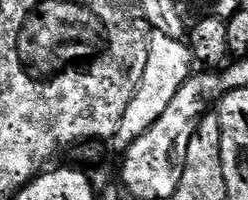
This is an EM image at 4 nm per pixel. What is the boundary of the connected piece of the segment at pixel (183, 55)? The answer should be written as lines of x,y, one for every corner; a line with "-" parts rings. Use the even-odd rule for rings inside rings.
152,32
149,43
149,63
145,63
145,75
133,95
133,103
129,103
129,107
125,110
125,119
121,119
121,127
117,134
120,146
132,145
142,133
149,131
149,127
153,127
153,123
161,119
165,107
173,103
173,95
181,91
181,87
191,76
193,76
191,47
186,40

